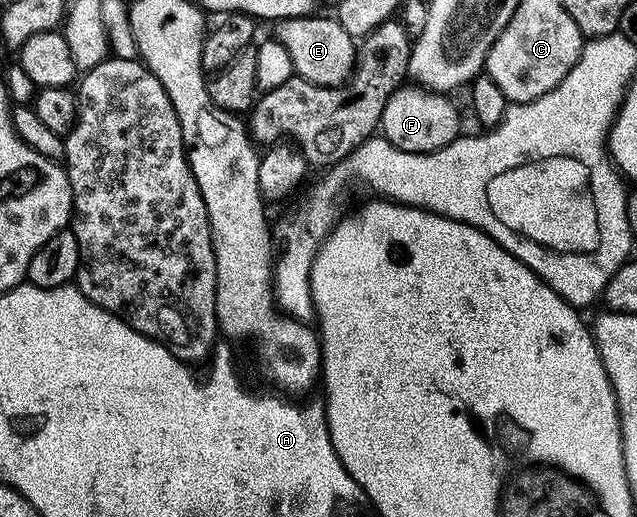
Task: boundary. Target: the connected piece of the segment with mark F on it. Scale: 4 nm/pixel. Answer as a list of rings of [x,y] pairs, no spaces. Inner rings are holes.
[[[406,84],[397,88],[395,92],[392,92],[383,108],[379,127],[381,135],[396,149],[405,150],[406,153],[430,153],[445,148],[450,142],[459,139],[460,136],[459,107],[454,106],[449,100],[451,99],[443,93],[430,92],[419,86]]]

